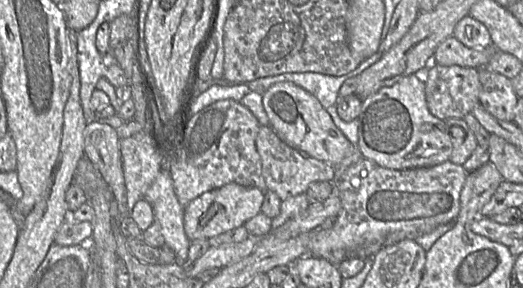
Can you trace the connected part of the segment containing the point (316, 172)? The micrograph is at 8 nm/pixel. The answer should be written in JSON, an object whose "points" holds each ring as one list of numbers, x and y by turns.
{"points":[[260,126,256,137,256,147,261,157,262,174,267,190,275,192,282,201,305,193,313,182,332,182,334,179,335,171,331,164,309,155,302,156,297,149,284,142,271,126]]}

